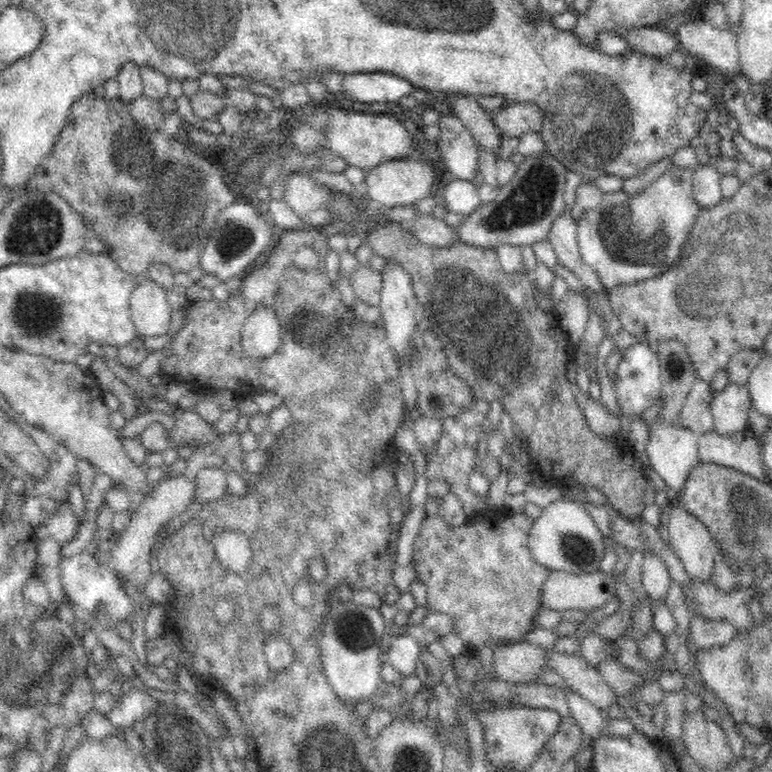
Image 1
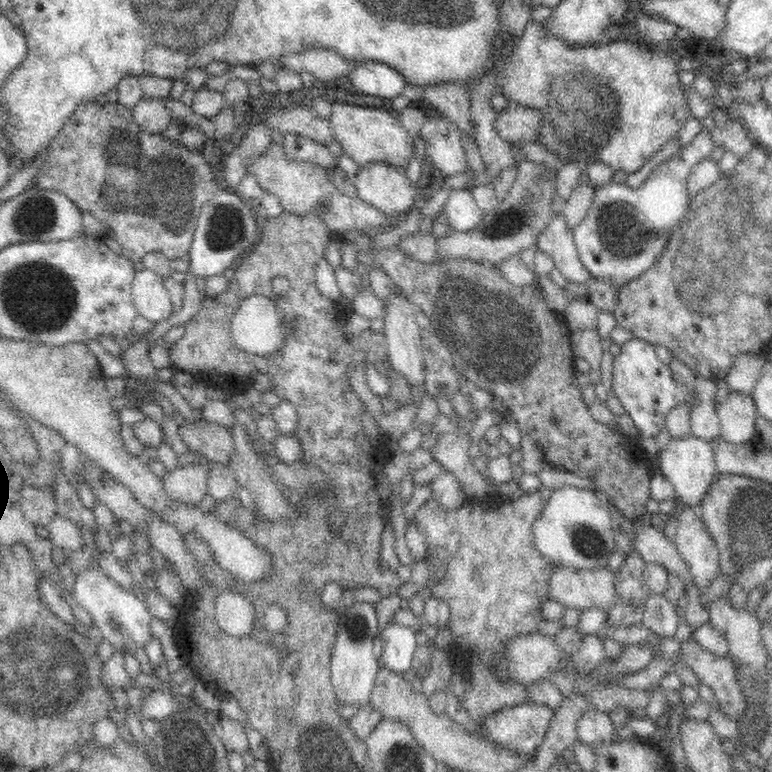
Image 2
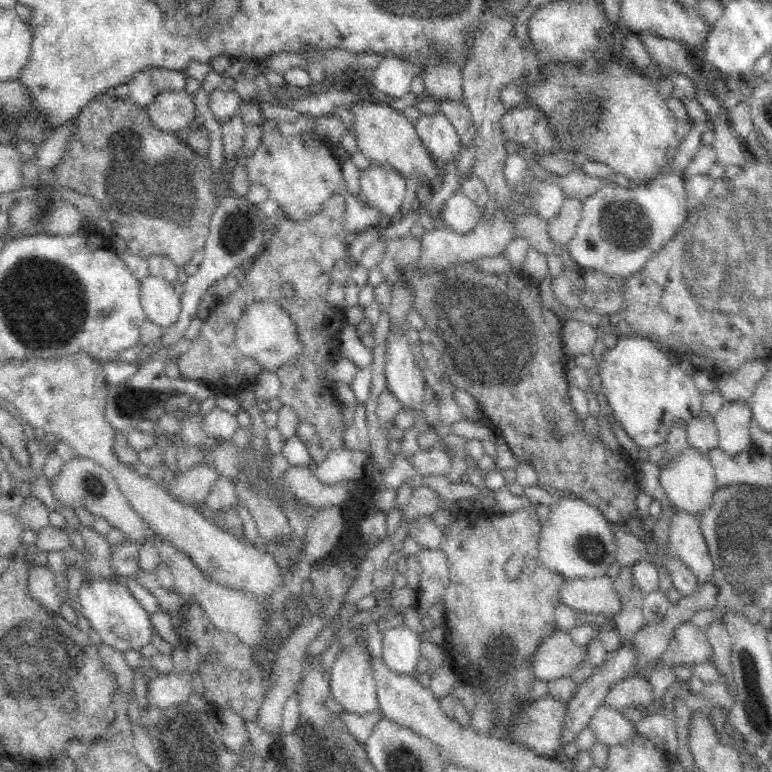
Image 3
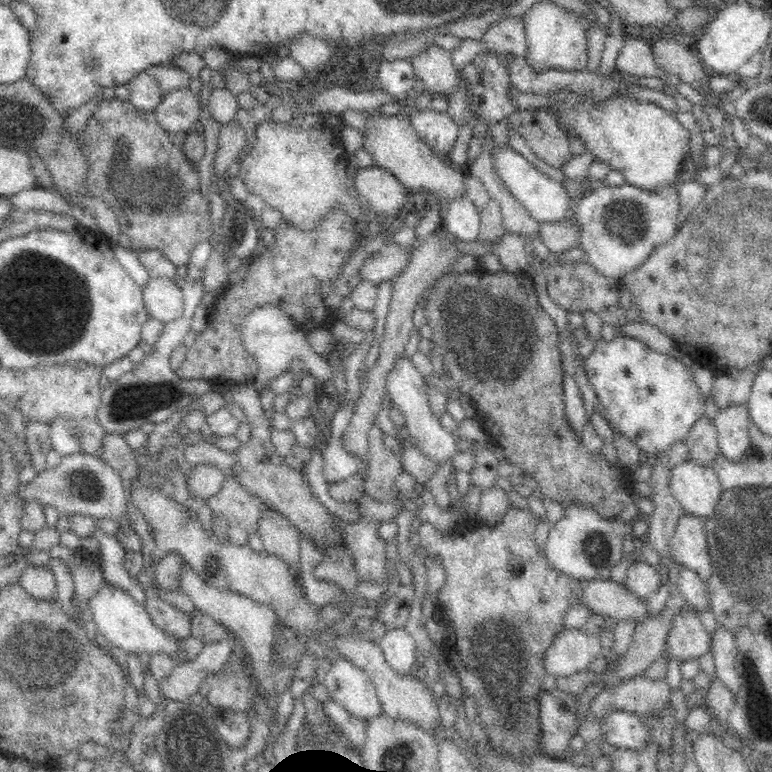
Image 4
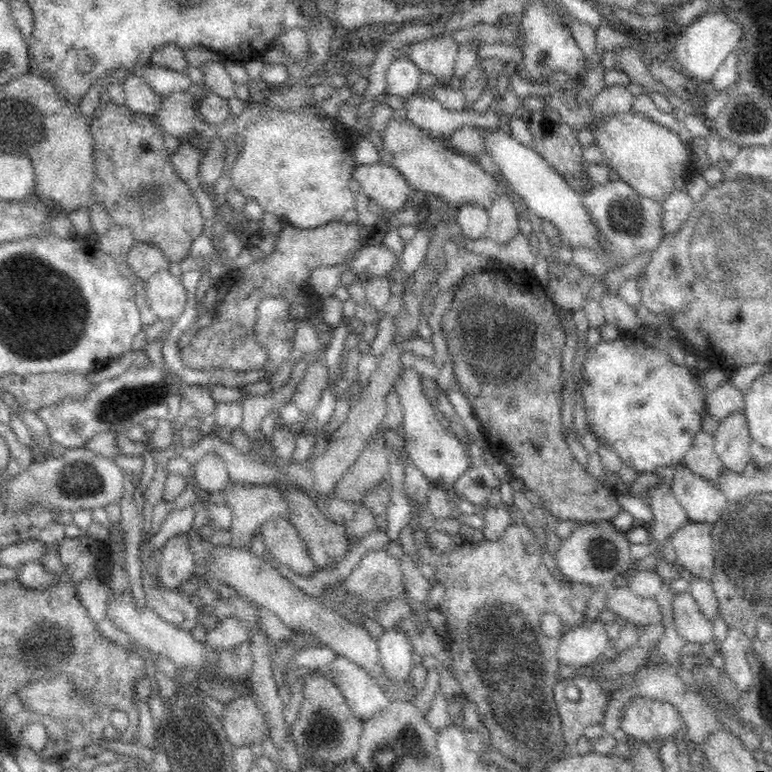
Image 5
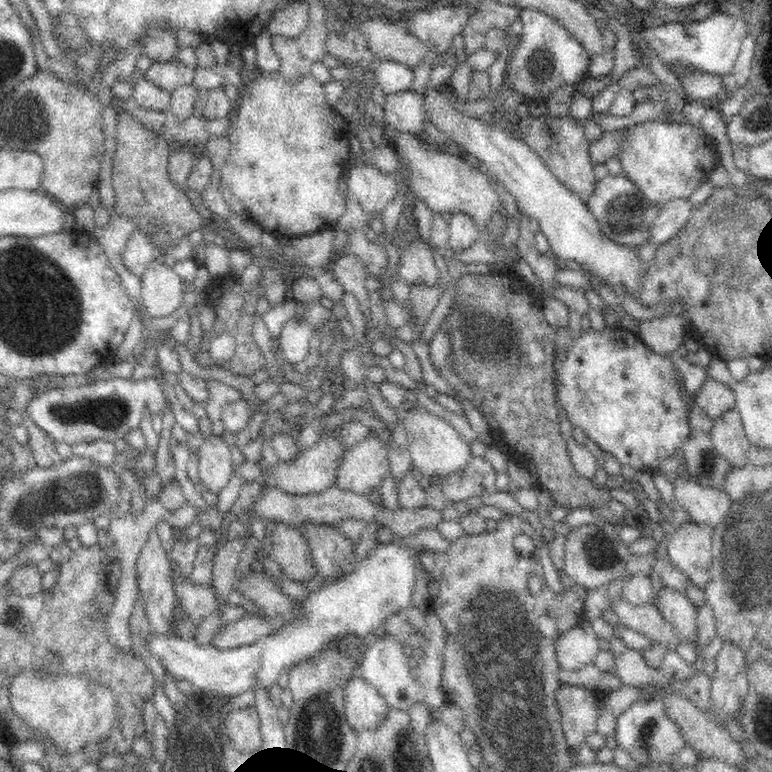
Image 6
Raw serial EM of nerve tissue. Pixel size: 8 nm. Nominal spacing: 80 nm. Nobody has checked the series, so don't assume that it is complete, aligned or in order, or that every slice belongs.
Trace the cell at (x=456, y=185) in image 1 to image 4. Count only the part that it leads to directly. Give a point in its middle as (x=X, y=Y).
(x=462, y=219)

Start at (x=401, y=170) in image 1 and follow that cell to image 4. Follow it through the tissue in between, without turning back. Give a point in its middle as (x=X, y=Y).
(x=378, y=188)

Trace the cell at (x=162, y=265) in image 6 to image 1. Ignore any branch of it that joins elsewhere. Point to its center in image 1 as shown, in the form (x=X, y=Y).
(x=150, y=313)

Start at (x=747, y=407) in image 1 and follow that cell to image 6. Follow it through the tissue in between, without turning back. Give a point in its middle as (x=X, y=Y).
(x=731, y=443)

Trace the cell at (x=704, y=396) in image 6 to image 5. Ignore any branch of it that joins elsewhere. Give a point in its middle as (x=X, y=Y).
(x=726, y=399)

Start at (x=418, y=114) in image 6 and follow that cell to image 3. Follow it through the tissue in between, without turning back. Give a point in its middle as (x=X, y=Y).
(x=438, y=135)

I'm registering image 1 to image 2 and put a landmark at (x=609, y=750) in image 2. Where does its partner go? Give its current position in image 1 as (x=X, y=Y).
(x=618, y=747)

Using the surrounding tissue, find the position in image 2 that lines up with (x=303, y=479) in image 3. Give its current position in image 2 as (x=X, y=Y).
(x=311, y=473)

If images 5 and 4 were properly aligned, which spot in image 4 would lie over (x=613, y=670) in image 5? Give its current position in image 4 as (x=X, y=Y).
(x=606, y=678)

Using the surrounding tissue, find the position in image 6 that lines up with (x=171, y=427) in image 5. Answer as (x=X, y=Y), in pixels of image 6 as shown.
(x=172, y=431)

